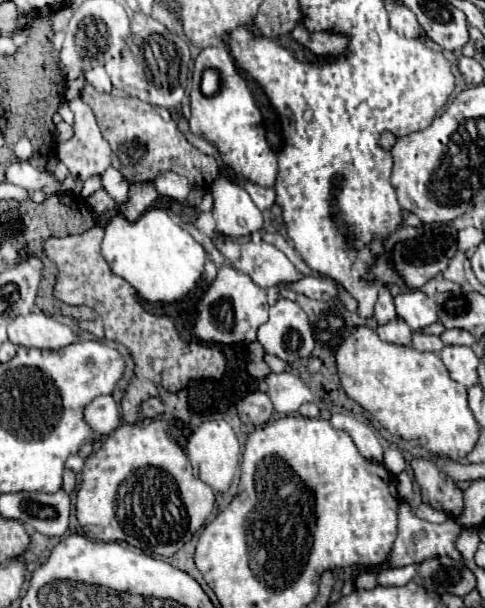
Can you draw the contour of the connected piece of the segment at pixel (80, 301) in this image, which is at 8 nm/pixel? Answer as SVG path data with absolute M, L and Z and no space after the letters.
M93 227L81 235L73 235L73 237L51 237L45 241L43 245L43 251L45 255L55 263L57 267L57 281L55 281L55 289L53 289L53 295L67 303L67 305L87 305L87 307L93 307L97 311L97 319L95 321L81 321L81 327L91 331L95 337L103 337L107 341L117 341L117 343L123 343L137 367L135 367L135 379L133 383L127 387L125 395L123 395L123 417L127 423L137 423L143 419L143 415L139 413L139 405L143 403L143 399L149 399L149 397L155 397L155 389L157 385L165 387L167 391L171 393L177 393L181 391L191 379L221 379L225 375L225 357L223 353L215 347L215 345L207 345L207 343L187 343L181 339L179 335L179 327L183 325L183 319L171 319L171 317L165 317L165 315L151 315L147 313L141 303L139 303L139 297L137 297L137 291L121 277L117 277L109 263L103 259L101 255L101 241L103 241L103 235L105 235L105 227Z

